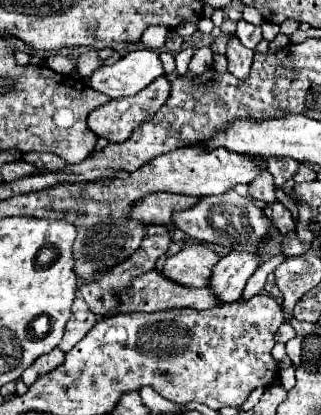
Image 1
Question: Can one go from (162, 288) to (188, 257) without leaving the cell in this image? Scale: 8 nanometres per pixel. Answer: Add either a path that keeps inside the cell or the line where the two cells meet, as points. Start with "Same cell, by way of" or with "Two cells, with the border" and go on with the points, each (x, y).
Two cells, with the border (160, 272), (163, 273), (167, 278), (170, 278), (170, 281), (178, 282), (178, 285), (190, 286), (195, 288), (205, 287), (209, 285)

